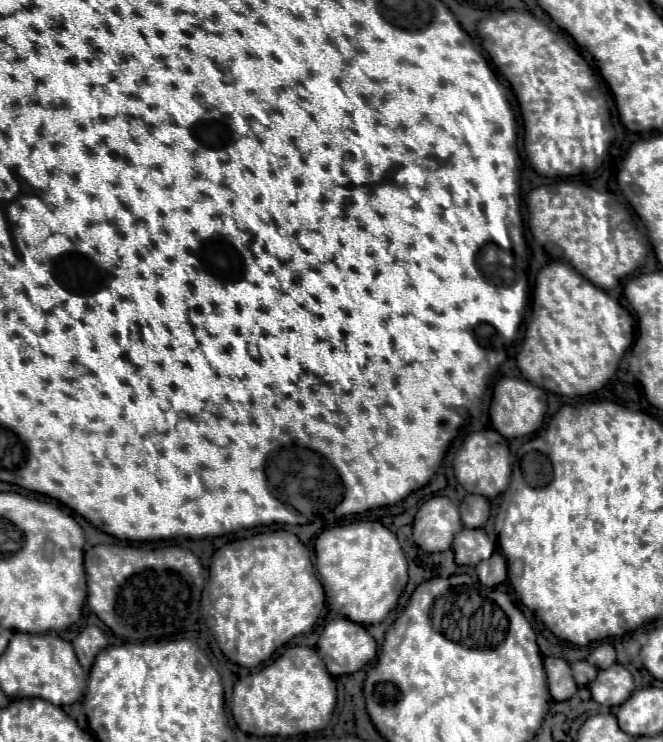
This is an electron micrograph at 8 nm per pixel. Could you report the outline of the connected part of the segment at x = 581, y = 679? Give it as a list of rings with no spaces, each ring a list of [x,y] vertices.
[[[585,660],[573,662],[573,664],[571,664],[571,670],[573,670],[575,682],[577,682],[579,686],[587,686],[587,684],[595,678],[595,674],[599,672],[595,666],[591,666],[591,664],[589,664],[589,662],[585,662]]]

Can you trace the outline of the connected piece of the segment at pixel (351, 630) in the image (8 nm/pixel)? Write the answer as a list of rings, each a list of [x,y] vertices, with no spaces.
[[[347,618],[327,622],[317,652],[333,676],[353,674],[377,656],[377,644],[367,630]]]

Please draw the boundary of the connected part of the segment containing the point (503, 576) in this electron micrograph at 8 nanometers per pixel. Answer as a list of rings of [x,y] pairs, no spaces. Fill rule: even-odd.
[[[495,552],[489,560],[483,560],[477,564],[477,576],[485,586],[497,586],[507,580],[507,564],[505,558]]]

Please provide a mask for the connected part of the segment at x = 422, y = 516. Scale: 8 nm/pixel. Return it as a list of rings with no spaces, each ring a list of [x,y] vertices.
[[[447,496],[427,500],[413,522],[413,540],[425,552],[443,552],[453,544],[453,536],[463,528],[459,508]]]

